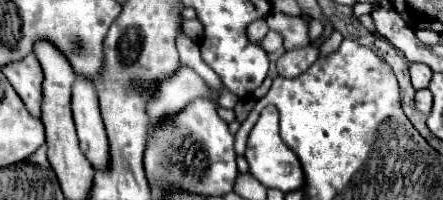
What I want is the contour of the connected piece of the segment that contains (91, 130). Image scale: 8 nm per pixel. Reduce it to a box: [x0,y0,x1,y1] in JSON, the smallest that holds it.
[72,76,108,168]

